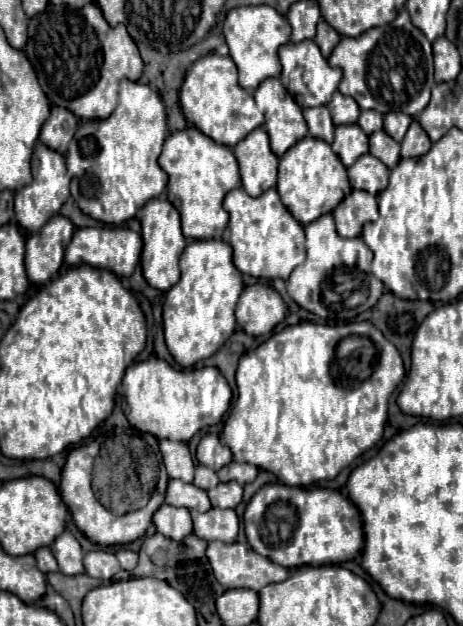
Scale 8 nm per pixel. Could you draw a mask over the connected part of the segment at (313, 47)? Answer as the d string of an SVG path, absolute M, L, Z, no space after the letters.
M302 41L302 43L286 43L280 47L280 61L282 61L282 75L280 81L288 87L288 73L294 67L304 69L304 83L308 91L312 93L314 103L308 103L312 107L316 105L328 105L330 97L338 89L338 83L342 79L342 71L338 67L330 67L328 61L322 57L318 45L314 41Z

